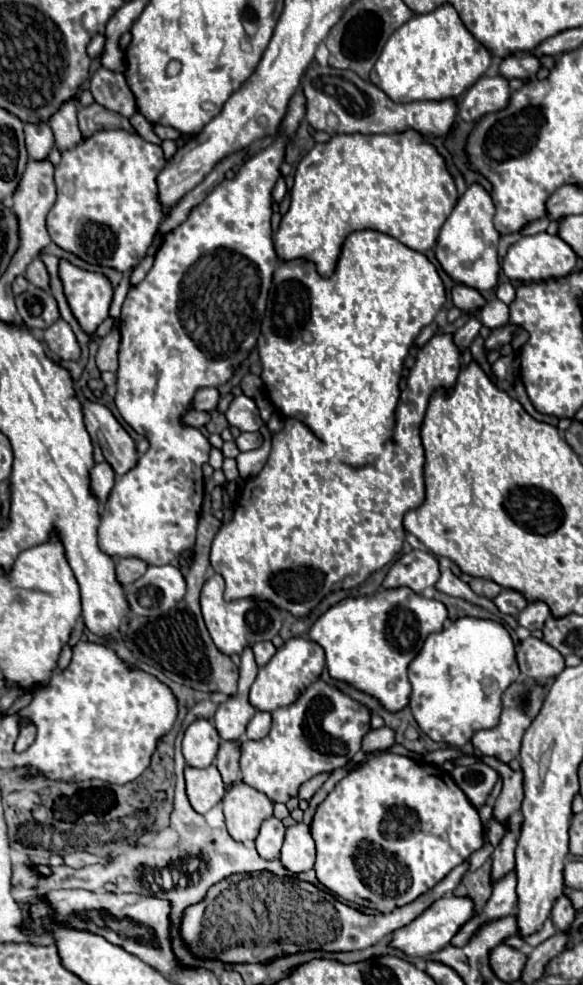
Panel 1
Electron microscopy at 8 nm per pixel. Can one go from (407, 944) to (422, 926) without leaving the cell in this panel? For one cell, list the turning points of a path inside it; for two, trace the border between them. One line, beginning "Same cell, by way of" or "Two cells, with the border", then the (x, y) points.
Same cell, by way of (417, 936)

